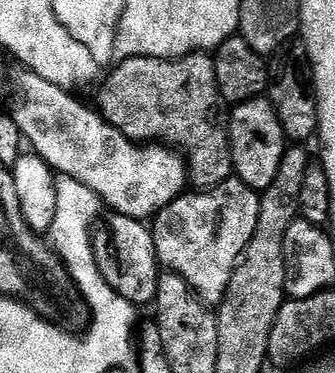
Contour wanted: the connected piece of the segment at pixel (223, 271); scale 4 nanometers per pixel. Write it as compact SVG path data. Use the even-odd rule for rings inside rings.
M231 177L218 187L183 193L153 216L152 230L158 262L179 275L207 305L222 302L239 257L244 253L260 217L260 195L243 179Z

